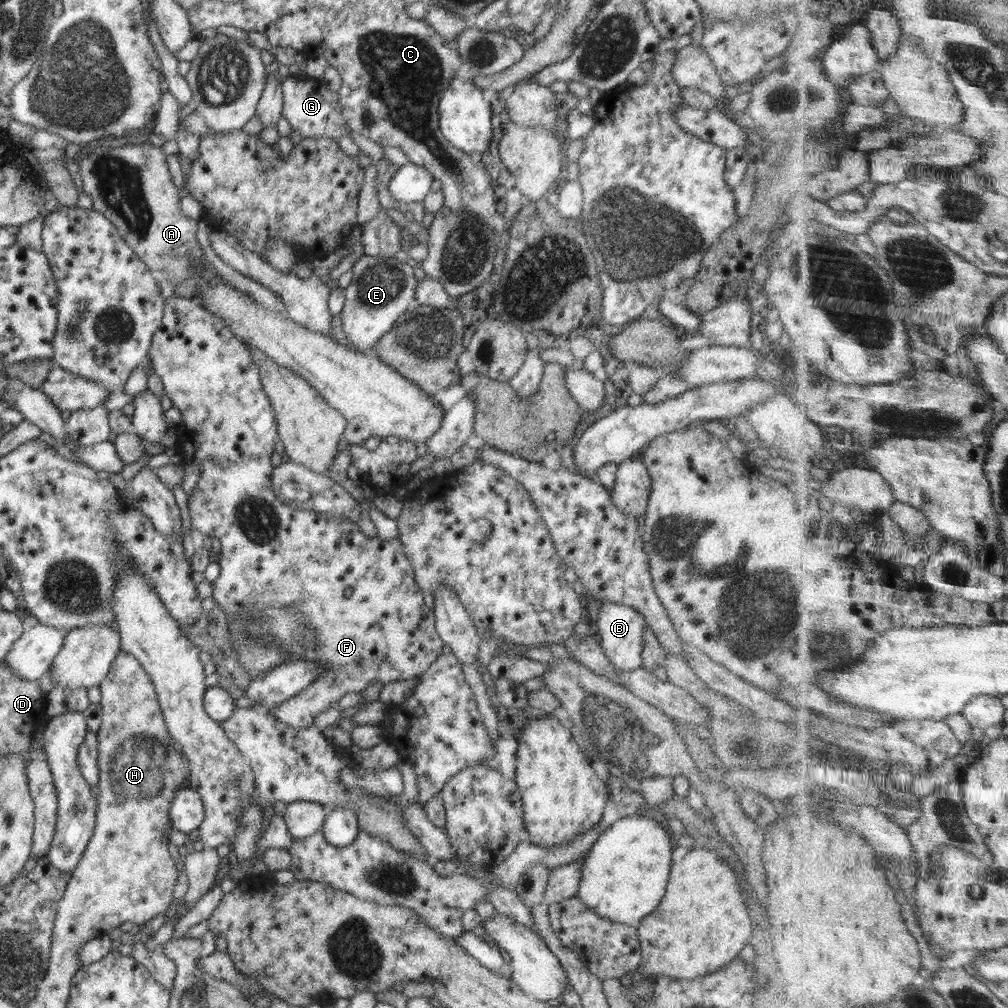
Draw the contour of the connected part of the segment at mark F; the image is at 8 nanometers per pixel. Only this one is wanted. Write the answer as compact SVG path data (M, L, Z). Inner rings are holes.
M177 295L172 298L166 298L163 308L163 319L157 326L152 344L149 350L149 359L151 367L155 374L160 377L163 384L163 392L170 398L174 407L182 412L182 426L192 434L198 442L198 450L184 452L183 456L190 458L200 466L199 480L188 501L188 512L193 528L197 532L202 532L210 538L219 538L221 544L218 564L220 565L220 574L213 582L213 600L218 602L218 606L228 614L244 615L247 620L247 626L241 630L247 637L262 637L267 645L279 651L284 649L289 652L291 660L306 659L316 661L321 666L319 677L302 692L286 702L280 703L278 708L269 710L272 717L278 721L292 727L294 730L308 729L314 725L314 719L332 705L340 700L341 696L350 693L360 693L366 689L372 682L392 682L395 680L408 680L419 677L440 655L443 654L442 647L445 642L438 636L435 629L435 616L433 609L424 604L421 588L418 586L414 576L414 569L410 559L404 552L399 537L394 537L390 541L382 541L378 535L367 537L354 521L342 519L342 517L328 517L326 514L320 514L312 510L300 510L296 507L284 504L279 498L276 498L272 488L271 476L275 467L272 466L270 458L274 452L274 446L279 440L277 435L277 422L275 414L267 394L264 392L258 365L254 363L246 343L235 336L232 329L216 315L204 310L194 299L181 298Z

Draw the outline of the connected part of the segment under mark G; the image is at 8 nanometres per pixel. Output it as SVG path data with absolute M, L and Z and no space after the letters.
M288 75L283 88L283 111L282 115L294 130L298 130L303 138L331 138L338 142L342 136L350 136L353 133L348 128L341 113L341 106L338 100L339 94L331 91L322 78L309 78Z

